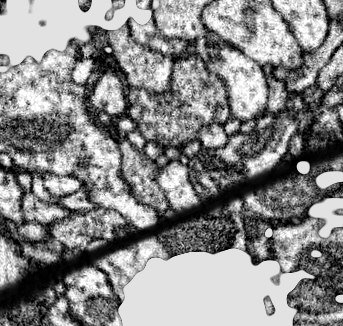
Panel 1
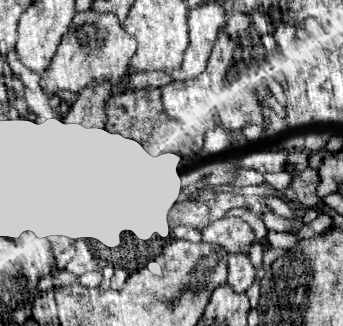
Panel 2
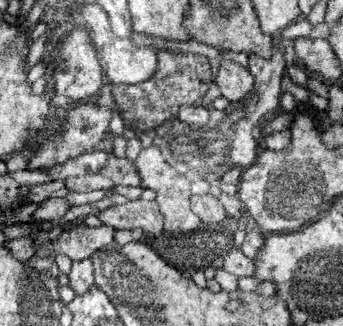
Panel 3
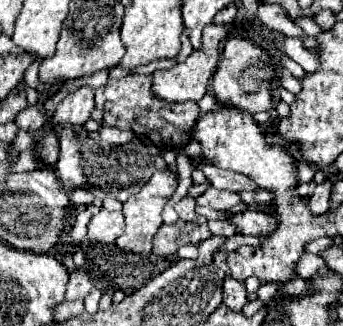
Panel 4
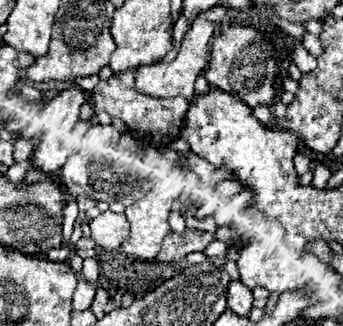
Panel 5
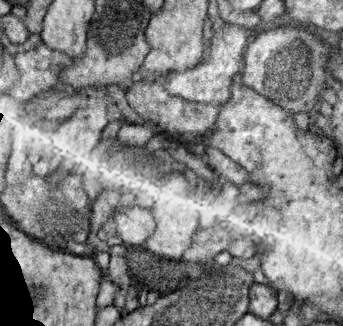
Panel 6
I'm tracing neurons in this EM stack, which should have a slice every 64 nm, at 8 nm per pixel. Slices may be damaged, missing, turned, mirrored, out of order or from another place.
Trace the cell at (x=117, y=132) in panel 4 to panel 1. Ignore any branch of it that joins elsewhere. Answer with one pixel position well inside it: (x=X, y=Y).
(x=211, y=137)

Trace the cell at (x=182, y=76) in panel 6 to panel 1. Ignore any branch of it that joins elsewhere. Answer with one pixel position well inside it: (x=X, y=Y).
(x=145, y=69)

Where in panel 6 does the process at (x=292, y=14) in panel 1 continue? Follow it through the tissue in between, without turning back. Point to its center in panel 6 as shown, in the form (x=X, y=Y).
(x=65, y=30)

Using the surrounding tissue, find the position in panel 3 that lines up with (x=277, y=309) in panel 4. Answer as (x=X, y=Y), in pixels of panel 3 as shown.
(x=40, y=293)

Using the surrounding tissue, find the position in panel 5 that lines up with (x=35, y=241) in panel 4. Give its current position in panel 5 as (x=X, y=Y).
(x=42, y=246)

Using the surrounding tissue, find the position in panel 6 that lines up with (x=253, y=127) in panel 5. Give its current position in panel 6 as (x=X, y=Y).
(x=285, y=133)

